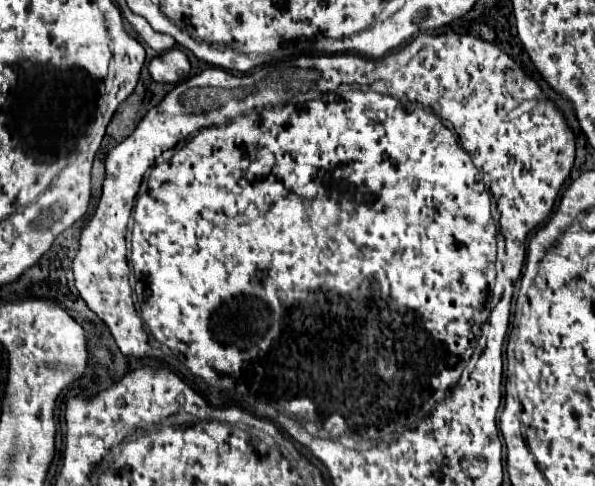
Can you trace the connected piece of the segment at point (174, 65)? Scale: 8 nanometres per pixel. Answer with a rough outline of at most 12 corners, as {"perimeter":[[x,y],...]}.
{"perimeter":[[180,48],[148,66],[156,82],[182,82],[190,60]]}

